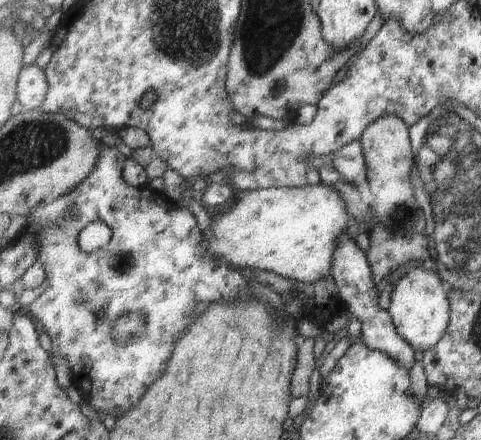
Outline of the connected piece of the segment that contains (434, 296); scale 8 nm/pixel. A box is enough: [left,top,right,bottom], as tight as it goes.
[388,266,451,353]

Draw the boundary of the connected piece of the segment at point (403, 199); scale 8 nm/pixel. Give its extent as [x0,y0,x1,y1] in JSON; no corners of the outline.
[360,114,423,234]

